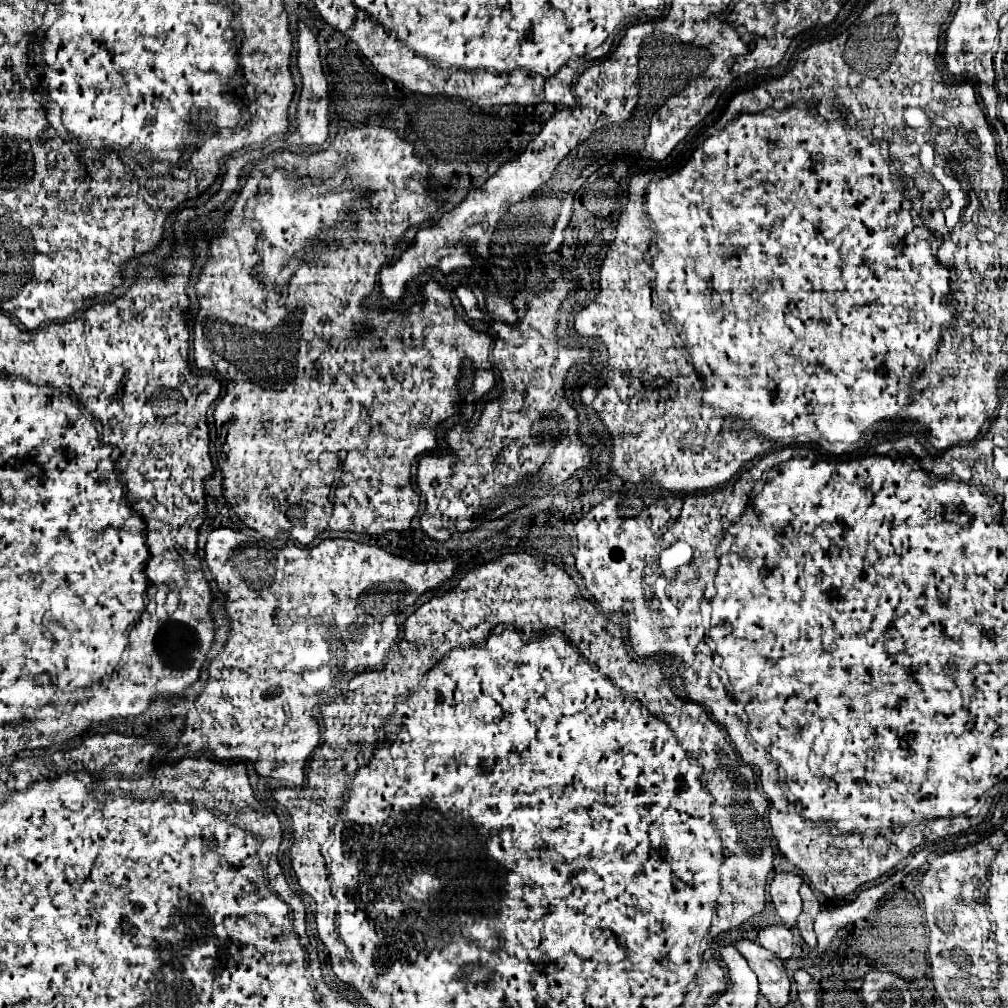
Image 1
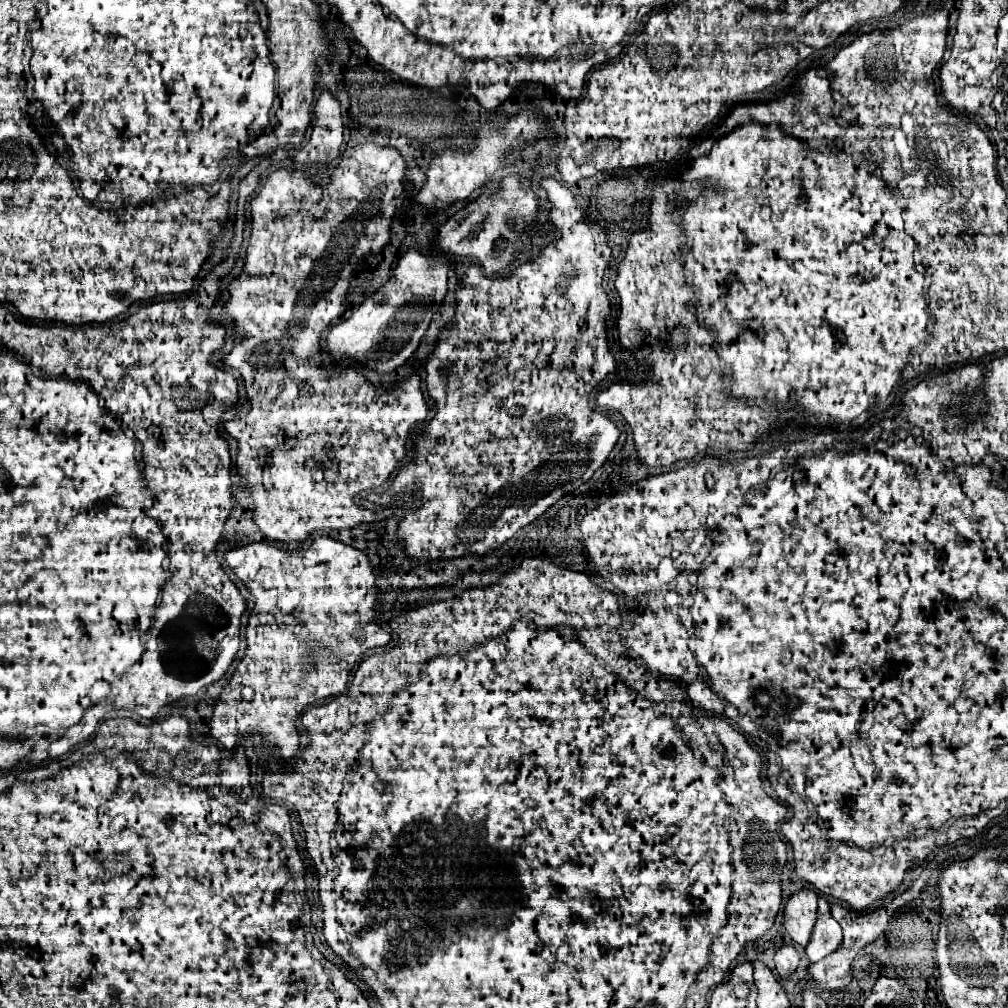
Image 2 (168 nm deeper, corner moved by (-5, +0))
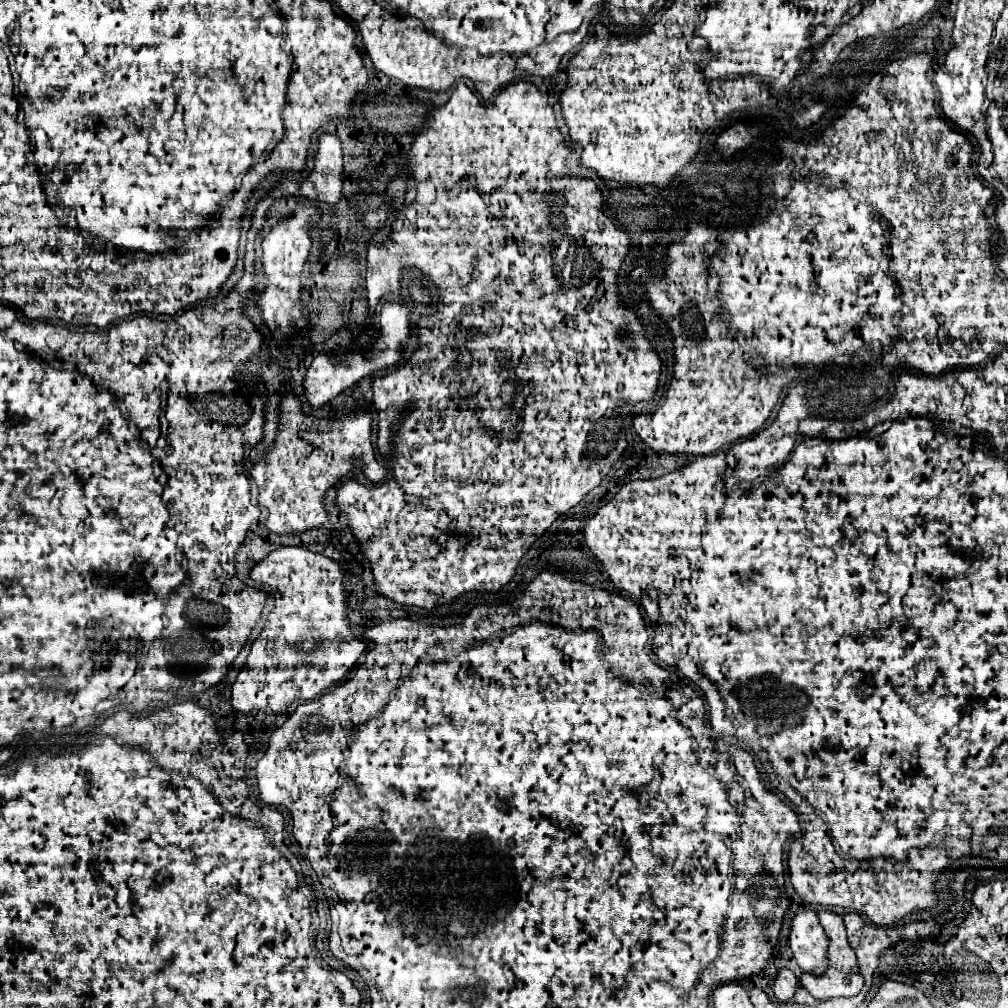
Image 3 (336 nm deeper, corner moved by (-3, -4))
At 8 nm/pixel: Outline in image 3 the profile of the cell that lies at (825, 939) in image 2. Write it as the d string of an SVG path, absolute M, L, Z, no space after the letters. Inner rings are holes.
M820 910L818 916L820 916L820 924L822 924L824 932L828 934L828 940L830 940L830 944L828 944L828 972L824 972L824 976L820 976L820 978L818 976L808 976L808 972L804 972L800 976L800 982L804 984L804 988L816 1000L828 1000L828 998L834 998L834 996L854 996L854 994L860 992L864 980L862 980L862 974L858 970L854 950L848 946L842 916L838 912L832 912L832 910Z

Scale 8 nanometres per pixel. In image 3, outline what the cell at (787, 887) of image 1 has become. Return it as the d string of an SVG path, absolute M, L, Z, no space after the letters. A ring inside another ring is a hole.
M800 908L794 912L790 922L790 948L794 952L796 962L804 972L822 974L828 966L826 948L828 936L824 934L818 914L808 908Z

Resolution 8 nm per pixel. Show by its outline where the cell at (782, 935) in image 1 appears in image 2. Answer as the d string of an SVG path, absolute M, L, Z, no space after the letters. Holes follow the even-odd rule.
M782 946L782 948L778 948L774 962L776 962L776 974L780 978L790 978L798 968L800 956L794 946Z

